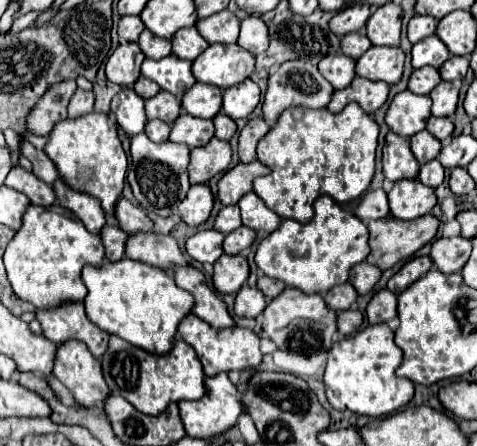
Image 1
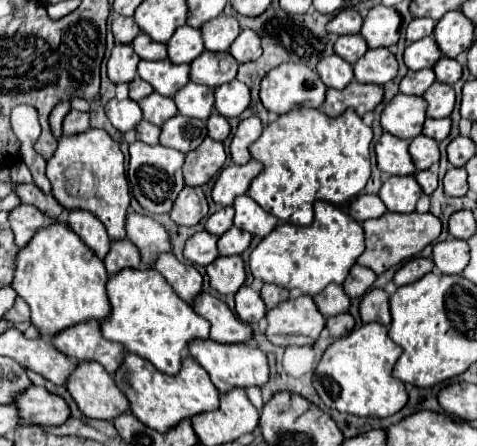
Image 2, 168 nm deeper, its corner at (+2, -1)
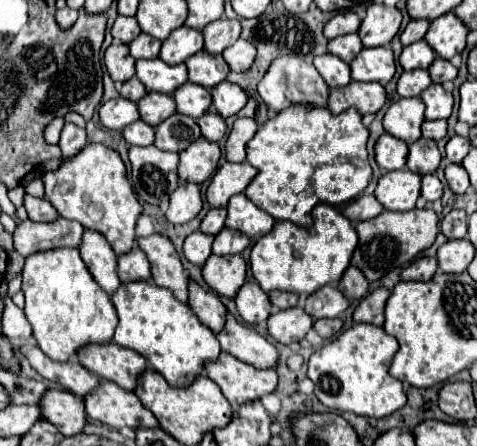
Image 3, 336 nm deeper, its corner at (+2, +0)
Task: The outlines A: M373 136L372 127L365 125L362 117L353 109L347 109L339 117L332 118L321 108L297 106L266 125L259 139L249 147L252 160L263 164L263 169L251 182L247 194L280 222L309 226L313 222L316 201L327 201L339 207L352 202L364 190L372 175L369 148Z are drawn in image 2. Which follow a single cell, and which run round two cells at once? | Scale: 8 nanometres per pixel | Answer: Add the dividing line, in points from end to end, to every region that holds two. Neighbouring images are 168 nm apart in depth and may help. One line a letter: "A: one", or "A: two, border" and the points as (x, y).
A: one

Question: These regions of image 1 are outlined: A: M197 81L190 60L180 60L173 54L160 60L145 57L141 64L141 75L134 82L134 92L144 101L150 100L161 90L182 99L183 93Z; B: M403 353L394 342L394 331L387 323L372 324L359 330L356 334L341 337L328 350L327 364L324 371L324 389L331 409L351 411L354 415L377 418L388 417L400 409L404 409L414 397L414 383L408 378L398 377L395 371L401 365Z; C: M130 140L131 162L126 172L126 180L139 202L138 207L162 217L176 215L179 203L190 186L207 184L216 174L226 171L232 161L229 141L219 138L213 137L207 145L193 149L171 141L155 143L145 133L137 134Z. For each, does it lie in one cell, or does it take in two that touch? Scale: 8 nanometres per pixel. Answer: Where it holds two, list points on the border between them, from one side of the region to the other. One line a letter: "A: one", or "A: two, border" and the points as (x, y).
A: two, border (141, 75), (148, 77), (161, 89)
B: one
C: two, border (190, 149), (186, 171), (188, 182), (191, 185)

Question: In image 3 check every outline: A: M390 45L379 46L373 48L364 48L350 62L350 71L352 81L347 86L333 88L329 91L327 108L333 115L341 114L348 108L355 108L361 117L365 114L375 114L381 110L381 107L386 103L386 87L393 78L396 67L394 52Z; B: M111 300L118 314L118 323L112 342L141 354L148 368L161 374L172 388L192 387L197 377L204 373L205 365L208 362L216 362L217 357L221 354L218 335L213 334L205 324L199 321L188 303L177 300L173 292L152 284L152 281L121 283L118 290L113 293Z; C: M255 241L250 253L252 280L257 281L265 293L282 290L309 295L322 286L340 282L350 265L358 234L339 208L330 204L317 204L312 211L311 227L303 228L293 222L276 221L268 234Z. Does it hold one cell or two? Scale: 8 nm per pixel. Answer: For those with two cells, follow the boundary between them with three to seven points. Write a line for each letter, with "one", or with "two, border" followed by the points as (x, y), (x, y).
A: two, border (352, 81), (378, 81), (382, 85)
B: one
C: one

